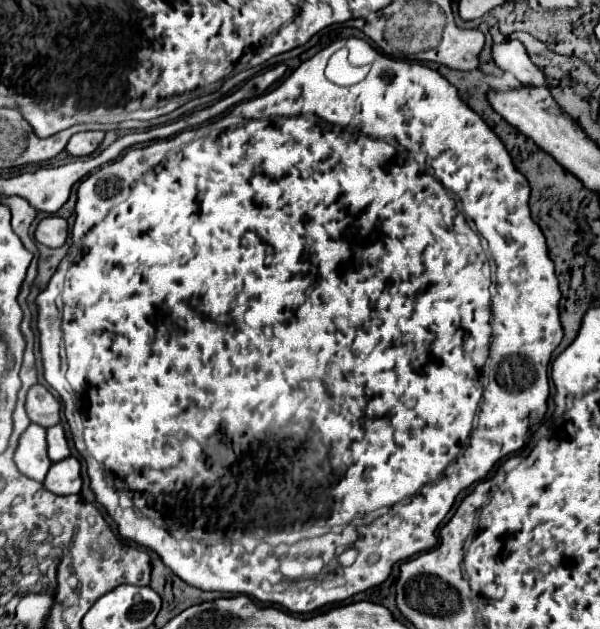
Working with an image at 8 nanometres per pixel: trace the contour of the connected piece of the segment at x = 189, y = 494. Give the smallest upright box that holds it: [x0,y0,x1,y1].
[36,37,564,613]

